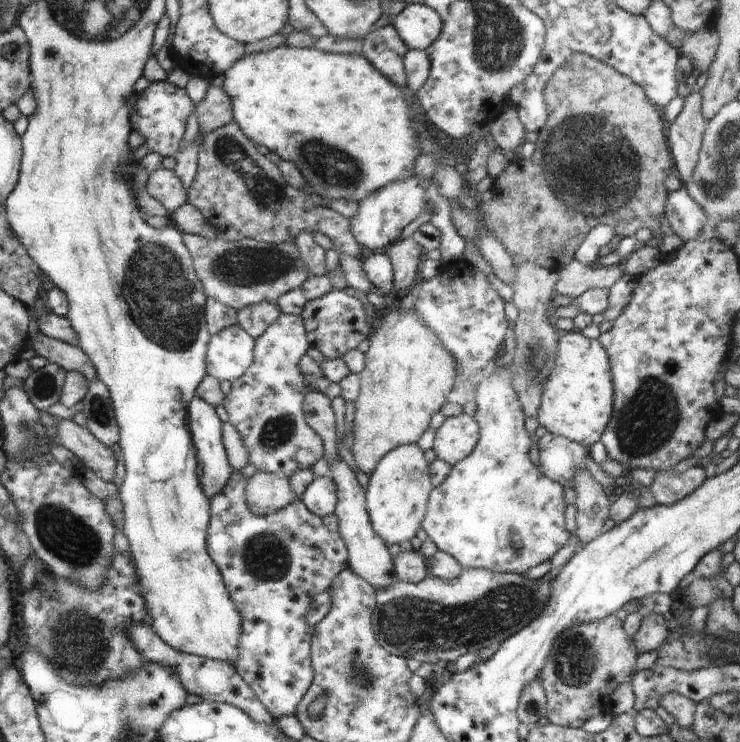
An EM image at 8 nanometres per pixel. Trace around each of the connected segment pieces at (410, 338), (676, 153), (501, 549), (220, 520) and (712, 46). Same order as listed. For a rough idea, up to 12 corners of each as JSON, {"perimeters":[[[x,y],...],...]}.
{"perimeters":[[[398,303],[369,337],[353,402],[370,475],[417,444],[454,386],[450,352]],[[700,91],[684,98],[666,127],[673,167],[684,184],[696,168],[709,121]],[[507,365],[421,527],[463,569],[523,574],[568,544],[564,487]],[[234,471],[207,550],[233,667],[275,720],[312,684],[306,611],[349,568],[301,498],[252,514]],[[673,25],[664,40],[707,72],[719,45],[714,27],[686,34]]]}

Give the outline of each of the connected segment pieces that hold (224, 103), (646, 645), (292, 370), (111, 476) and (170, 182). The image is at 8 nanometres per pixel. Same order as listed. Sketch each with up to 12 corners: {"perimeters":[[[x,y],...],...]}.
{"perimeters":[[[222,87],[195,105],[202,138],[233,120]],[[650,614],[633,636],[638,654],[658,650],[669,636],[668,616]],[[280,314],[222,403],[258,472],[324,452],[304,418],[302,317]],[[60,419],[60,445],[104,482],[115,482],[116,459],[87,428]],[[163,166],[149,173],[144,190],[169,214],[187,201],[182,180]]]}

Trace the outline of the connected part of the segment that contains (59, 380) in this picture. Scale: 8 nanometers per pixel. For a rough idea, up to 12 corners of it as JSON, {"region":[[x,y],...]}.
{"region":[[47,362],[23,380],[36,410],[59,402],[66,370]]}

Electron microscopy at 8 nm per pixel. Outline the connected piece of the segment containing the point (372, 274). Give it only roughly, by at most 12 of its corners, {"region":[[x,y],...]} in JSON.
{"region":[[365,253],[366,278],[383,295],[395,291],[387,254]]}

